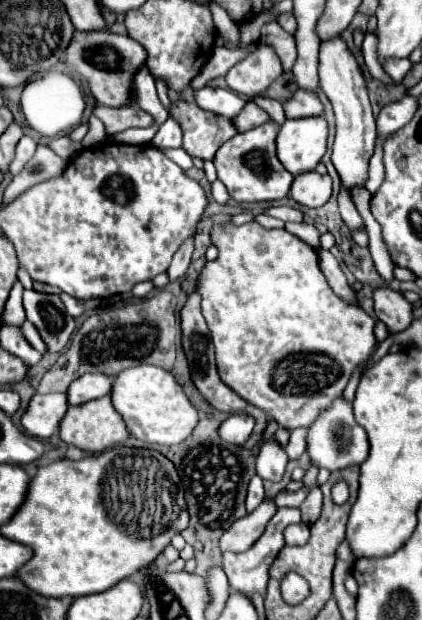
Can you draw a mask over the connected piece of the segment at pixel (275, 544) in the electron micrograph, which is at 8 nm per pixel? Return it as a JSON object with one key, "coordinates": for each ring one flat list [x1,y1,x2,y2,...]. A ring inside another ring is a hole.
{"coordinates":[[279,509,275,513,275,517,269,521,265,533,261,535,261,539,245,553,223,553,223,571,229,579,231,589,241,591,245,595,251,595,253,591,261,591,265,593,267,587,267,577,269,577,269,567,273,565,273,561,277,559,277,553,283,549,285,541,283,541,283,529,291,523,301,523,301,511,299,509]]}

